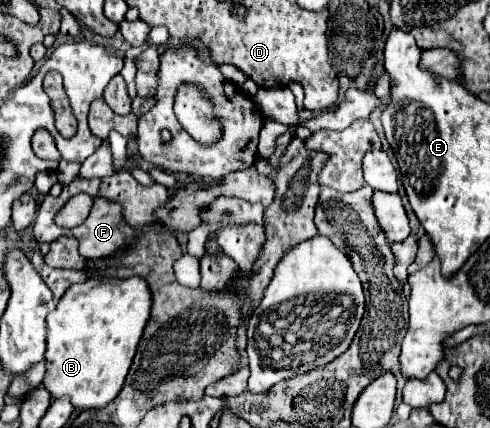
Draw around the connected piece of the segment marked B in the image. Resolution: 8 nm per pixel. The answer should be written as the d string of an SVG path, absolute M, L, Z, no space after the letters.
M141 277L131 279L89 279L87 283L77 283L69 287L65 295L59 299L55 311L47 315L47 373L45 373L45 387L49 393L61 393L71 397L75 409L93 409L105 407L123 387L125 375L133 361L137 343L143 335L143 329L149 319L151 307L151 293L147 283Z

